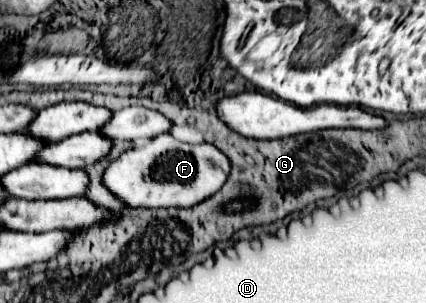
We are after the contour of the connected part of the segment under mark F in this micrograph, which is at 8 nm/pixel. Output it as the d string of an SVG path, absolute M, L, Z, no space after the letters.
M170 134L122 152L102 174L102 184L128 208L192 208L216 194L230 174L228 158L212 144L184 144Z

